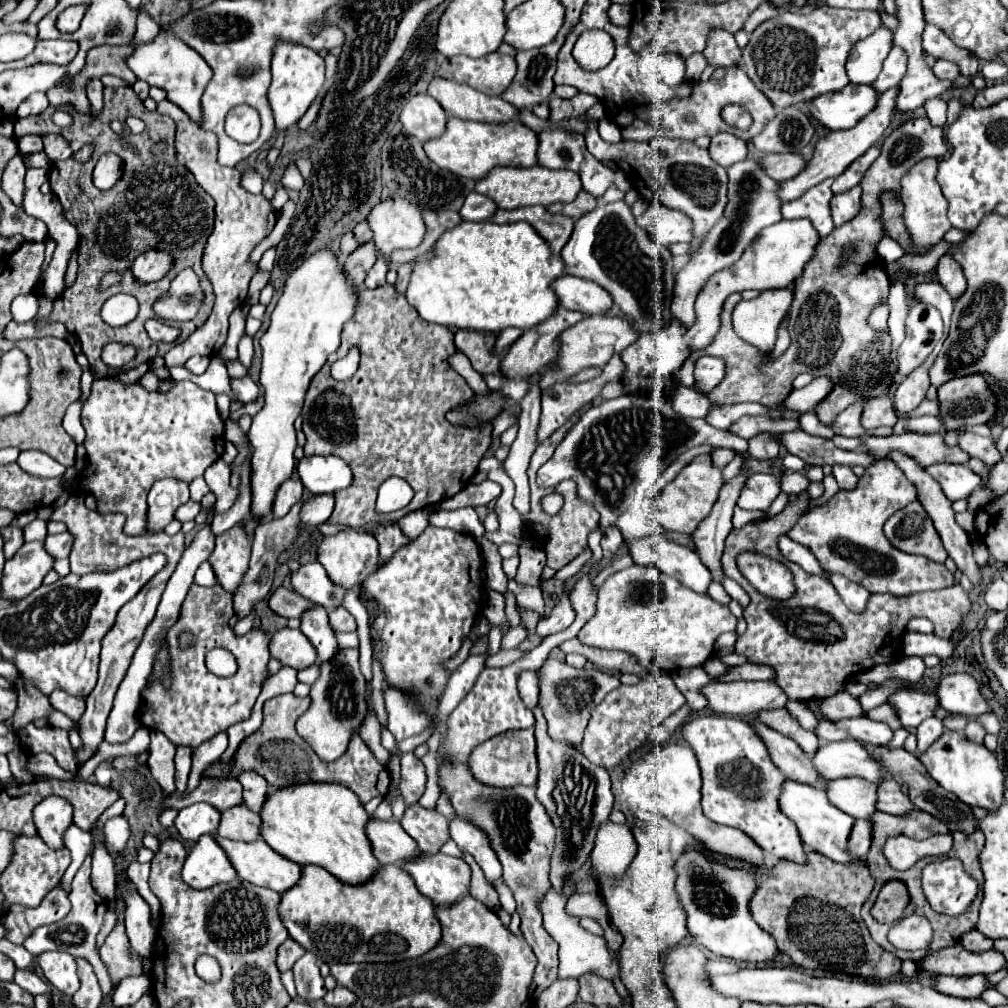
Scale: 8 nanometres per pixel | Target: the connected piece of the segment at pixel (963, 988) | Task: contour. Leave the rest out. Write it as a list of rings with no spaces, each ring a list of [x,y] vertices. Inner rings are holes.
[[[984,974],[960,976],[960,978],[938,976],[938,984],[936,984],[936,990],[950,996],[958,996],[958,998],[980,998],[982,992],[986,992],[988,988],[996,988],[996,984],[990,984]]]

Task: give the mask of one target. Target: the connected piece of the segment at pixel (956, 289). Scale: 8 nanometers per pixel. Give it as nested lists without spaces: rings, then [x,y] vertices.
[[[950,256],[940,258],[938,268],[936,268],[936,280],[948,290],[952,300],[960,298],[960,294],[964,294],[966,290],[966,278],[960,270],[960,264],[956,264]]]

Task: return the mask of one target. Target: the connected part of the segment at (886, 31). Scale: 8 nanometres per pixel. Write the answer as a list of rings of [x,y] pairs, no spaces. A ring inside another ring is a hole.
[[[880,26],[876,34],[870,34],[868,38],[856,42],[846,64],[852,84],[872,84],[878,78],[882,62],[894,44],[892,34],[894,32],[890,28]]]

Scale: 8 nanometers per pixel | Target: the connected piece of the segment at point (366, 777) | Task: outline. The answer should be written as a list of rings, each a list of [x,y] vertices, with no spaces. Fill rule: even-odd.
[[[280,694],[264,702],[262,726],[256,732],[252,732],[248,738],[244,738],[244,742],[240,742],[232,762],[220,764],[220,760],[216,760],[202,772],[202,776],[238,778],[244,770],[256,770],[262,778],[266,778],[266,782],[272,788],[286,788],[304,782],[336,782],[350,788],[360,798],[362,804],[370,802],[374,796],[384,796],[390,786],[390,772],[374,758],[370,748],[364,744],[364,740],[358,734],[354,734],[348,752],[334,762],[320,760],[316,752],[308,746],[308,742],[304,742],[304,738],[298,736],[294,722],[300,714],[306,712],[308,704],[310,704],[308,698],[296,698],[294,694]]]

